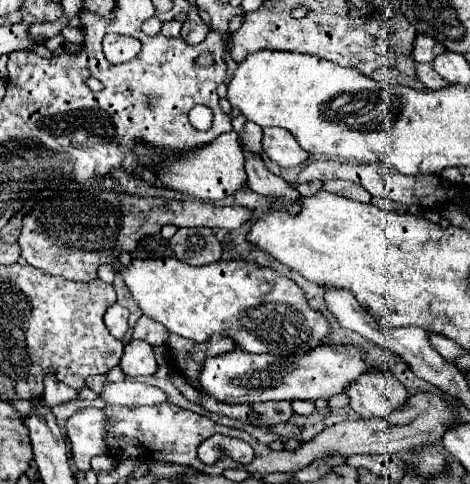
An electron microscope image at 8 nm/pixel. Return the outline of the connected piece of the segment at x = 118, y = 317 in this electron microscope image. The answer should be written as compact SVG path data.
M114 304L112 308L108 308L104 322L106 322L106 328L110 330L110 334L120 340L128 332L128 310L120 304Z

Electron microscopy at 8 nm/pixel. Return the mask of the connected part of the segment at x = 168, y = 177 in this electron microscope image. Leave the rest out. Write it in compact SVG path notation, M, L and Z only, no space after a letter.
M234 130L222 134L216 142L198 148L198 152L182 154L178 158L168 158L158 166L158 178L178 192L190 194L202 200L220 200L226 198L246 186L246 170L244 170L244 154L238 144L238 134Z

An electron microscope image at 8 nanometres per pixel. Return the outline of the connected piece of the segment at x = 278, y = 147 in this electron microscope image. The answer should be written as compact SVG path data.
M266 128L262 138L262 148L272 162L278 166L298 166L308 160L308 152L298 146L298 142L280 128Z

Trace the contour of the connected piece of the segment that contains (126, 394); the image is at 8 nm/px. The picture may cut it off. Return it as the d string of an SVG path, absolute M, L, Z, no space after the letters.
M134 380L104 384L100 398L106 404L126 404L126 406L144 406L144 404L152 406L158 402L166 402L166 394L162 390Z

